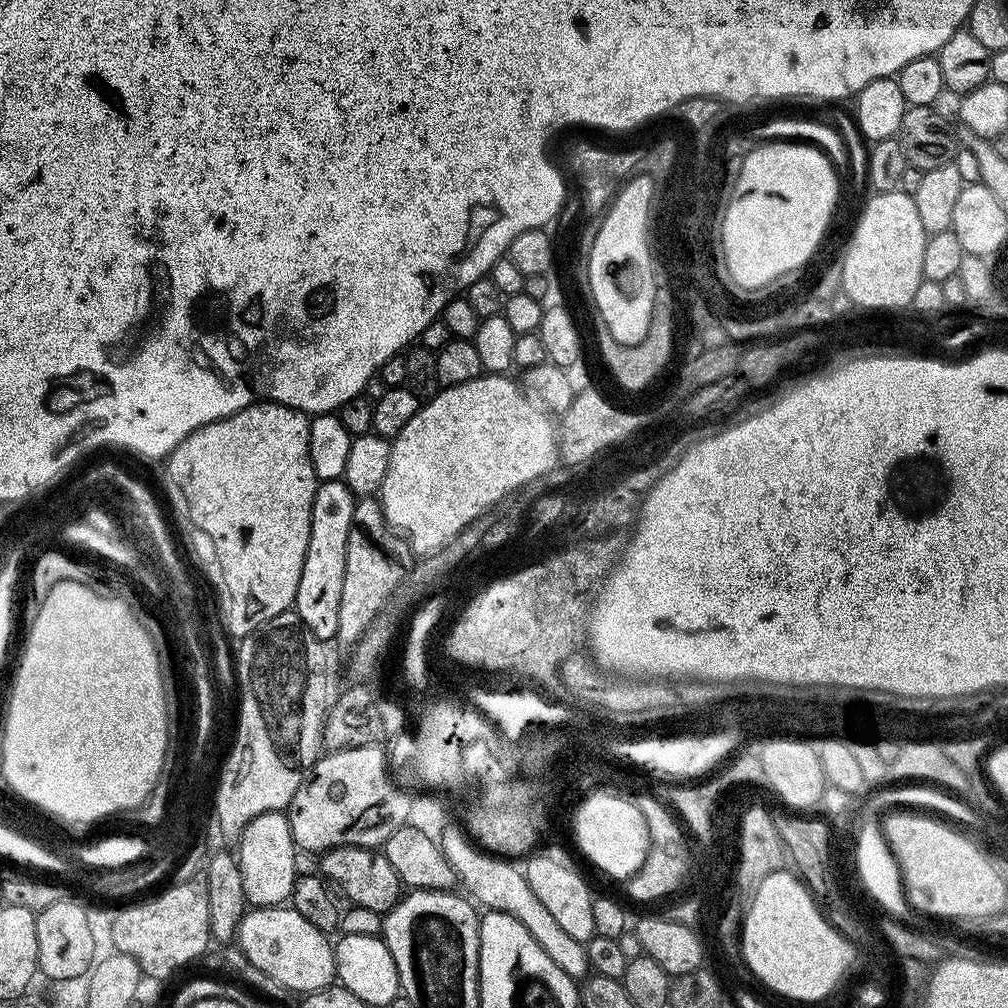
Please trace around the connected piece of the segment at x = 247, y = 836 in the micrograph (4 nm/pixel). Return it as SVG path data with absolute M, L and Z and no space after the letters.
M267 812L254 818L238 837L238 859L242 870L242 890L252 908L278 908L292 899L298 875L298 849L291 834L290 822L284 812Z

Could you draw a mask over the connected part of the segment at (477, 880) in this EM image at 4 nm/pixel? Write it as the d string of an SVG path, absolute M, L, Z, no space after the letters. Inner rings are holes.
M460 826L446 827L439 845L444 852L444 859L452 867L455 879L459 883L461 880L469 888L467 891L477 905L485 904L483 906L485 909L510 914L515 920L522 922L522 926L530 930L530 938L534 938L534 942L538 942L538 946L546 950L550 962L566 970L570 979L580 982L589 975L588 950L585 941L573 938L571 934L566 934L566 930L562 930L562 926L558 926L557 920L546 911L546 905L538 899L538 894L530 890L530 882L524 876L524 869L519 863L477 847L469 839L465 829Z

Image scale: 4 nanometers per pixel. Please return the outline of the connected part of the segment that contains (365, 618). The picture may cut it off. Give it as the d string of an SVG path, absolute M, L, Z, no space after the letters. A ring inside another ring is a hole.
M362 496L354 506L354 518L350 538L346 542L346 578L342 578L342 602L338 610L339 643L354 646L362 634L374 622L374 616L381 610L390 594L406 579L403 568L384 548L379 548L372 540L384 540L390 535L384 511L376 496Z

